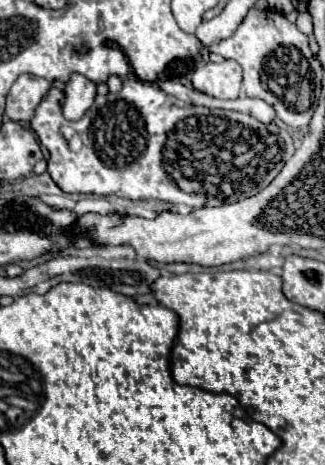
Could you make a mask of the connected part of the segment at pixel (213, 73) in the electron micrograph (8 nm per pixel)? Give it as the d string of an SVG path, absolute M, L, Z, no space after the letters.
M224 59L222 63L206 63L194 71L192 85L210 97L238 99L242 89L242 67L238 67L232 59Z

